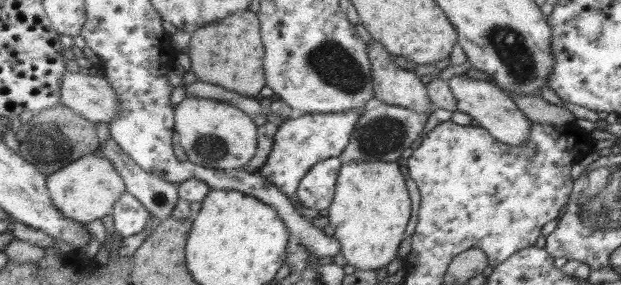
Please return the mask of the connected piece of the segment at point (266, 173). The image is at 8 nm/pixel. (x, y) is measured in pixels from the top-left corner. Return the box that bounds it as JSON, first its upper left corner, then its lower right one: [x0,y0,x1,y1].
[258,107,364,199]

